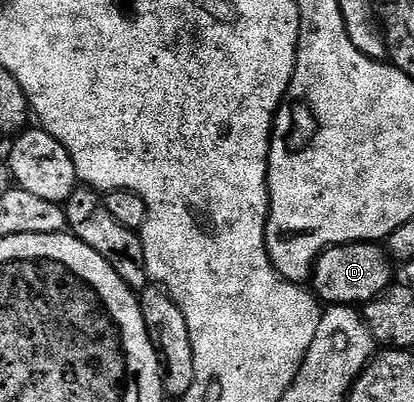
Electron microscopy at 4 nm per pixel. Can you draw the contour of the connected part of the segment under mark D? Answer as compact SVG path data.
M352 242L331 246L320 254L312 270L311 286L322 303L336 306L362 306L388 289L393 278L393 262L378 243Z

